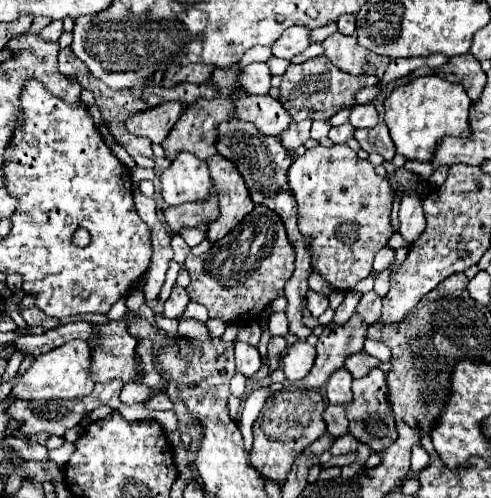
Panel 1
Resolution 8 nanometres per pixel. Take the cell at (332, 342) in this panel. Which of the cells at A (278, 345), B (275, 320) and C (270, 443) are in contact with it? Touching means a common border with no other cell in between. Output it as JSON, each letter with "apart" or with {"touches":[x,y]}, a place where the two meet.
{"A":"apart","B":"apart","C":{"touches":[313,388]}}

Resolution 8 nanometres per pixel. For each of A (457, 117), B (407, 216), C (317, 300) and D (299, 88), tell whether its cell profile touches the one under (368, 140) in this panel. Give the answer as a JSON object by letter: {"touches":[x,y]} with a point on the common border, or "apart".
{"A":{"touches":[390,136]},"B":"apart","C":"apart","D":"apart"}

